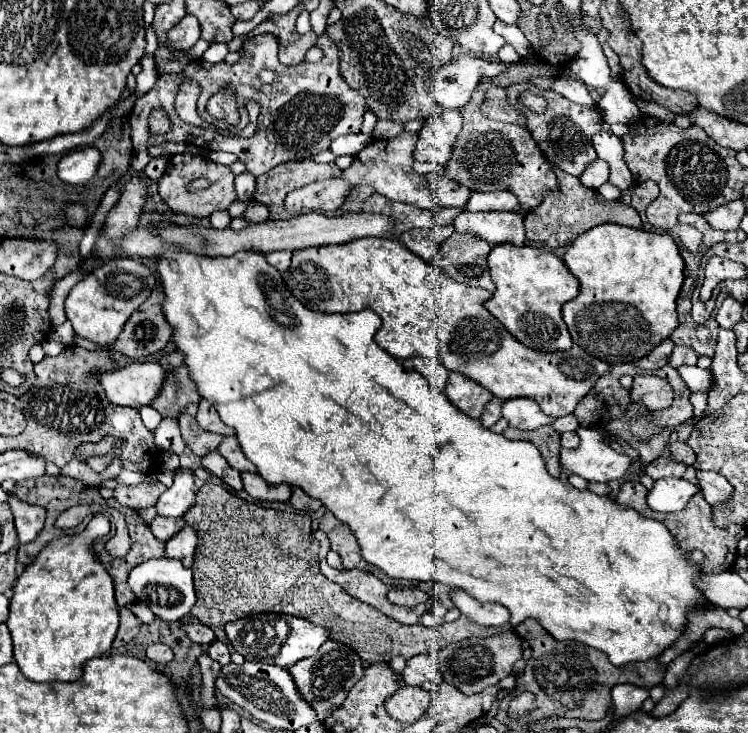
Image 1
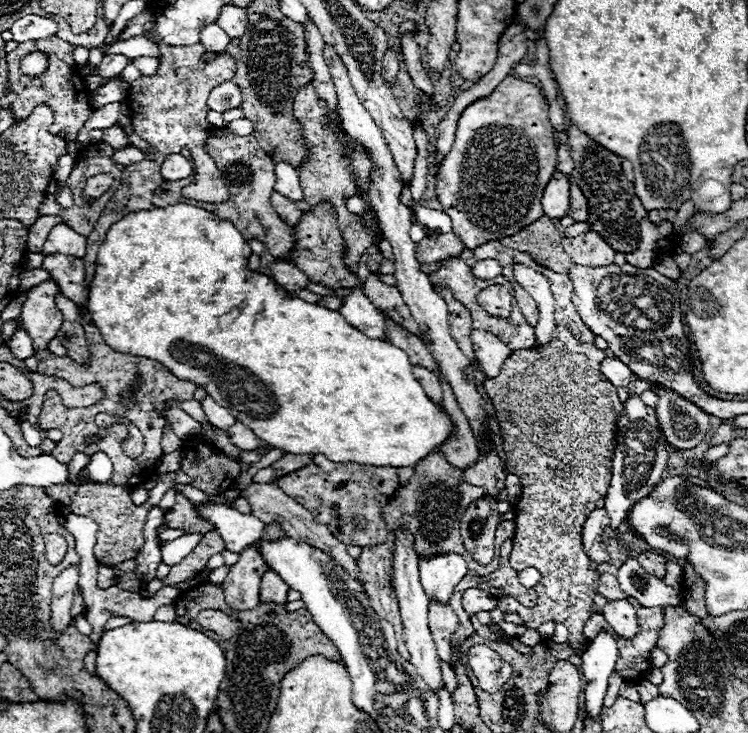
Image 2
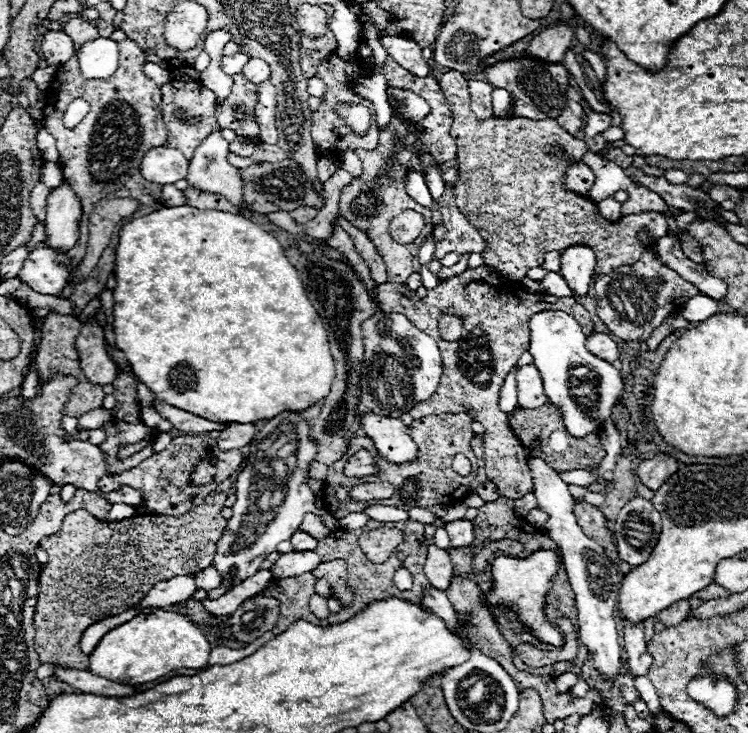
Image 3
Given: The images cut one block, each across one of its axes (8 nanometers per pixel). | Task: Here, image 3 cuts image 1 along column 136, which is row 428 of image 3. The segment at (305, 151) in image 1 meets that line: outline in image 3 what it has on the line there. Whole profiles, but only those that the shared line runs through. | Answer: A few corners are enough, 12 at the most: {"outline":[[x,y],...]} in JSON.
{"outline":[[116,418],[102,430],[104,462],[112,474],[134,468],[150,458],[154,444],[120,462],[118,446],[150,438],[144,424],[130,424]]}

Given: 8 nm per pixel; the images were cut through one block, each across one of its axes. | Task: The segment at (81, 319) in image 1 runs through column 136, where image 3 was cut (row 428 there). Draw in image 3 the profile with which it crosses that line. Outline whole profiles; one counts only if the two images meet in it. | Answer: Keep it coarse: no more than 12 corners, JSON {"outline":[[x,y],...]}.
{"outline":[[300,412],[268,420],[242,448],[236,504],[214,554],[232,586],[290,540],[316,454]]}

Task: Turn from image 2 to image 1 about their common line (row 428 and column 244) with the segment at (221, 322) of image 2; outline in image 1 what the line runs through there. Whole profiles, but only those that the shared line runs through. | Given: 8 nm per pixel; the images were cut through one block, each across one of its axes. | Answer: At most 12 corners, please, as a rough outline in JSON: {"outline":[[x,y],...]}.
{"outline":[[264,254],[158,258],[268,484],[614,666],[704,554],[548,474]]}

